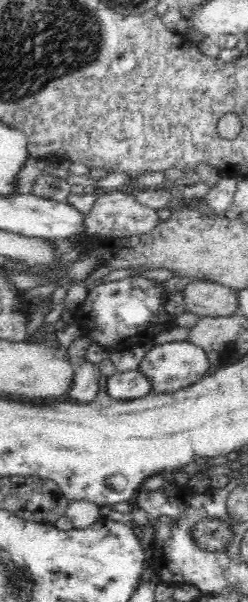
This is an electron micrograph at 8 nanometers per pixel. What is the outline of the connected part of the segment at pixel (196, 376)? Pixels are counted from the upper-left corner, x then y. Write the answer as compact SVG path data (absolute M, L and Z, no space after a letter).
M176 341L154 345L140 361L139 366L138 370L153 385L151 393L172 393L198 383L208 373L210 360L201 347L187 341Z

